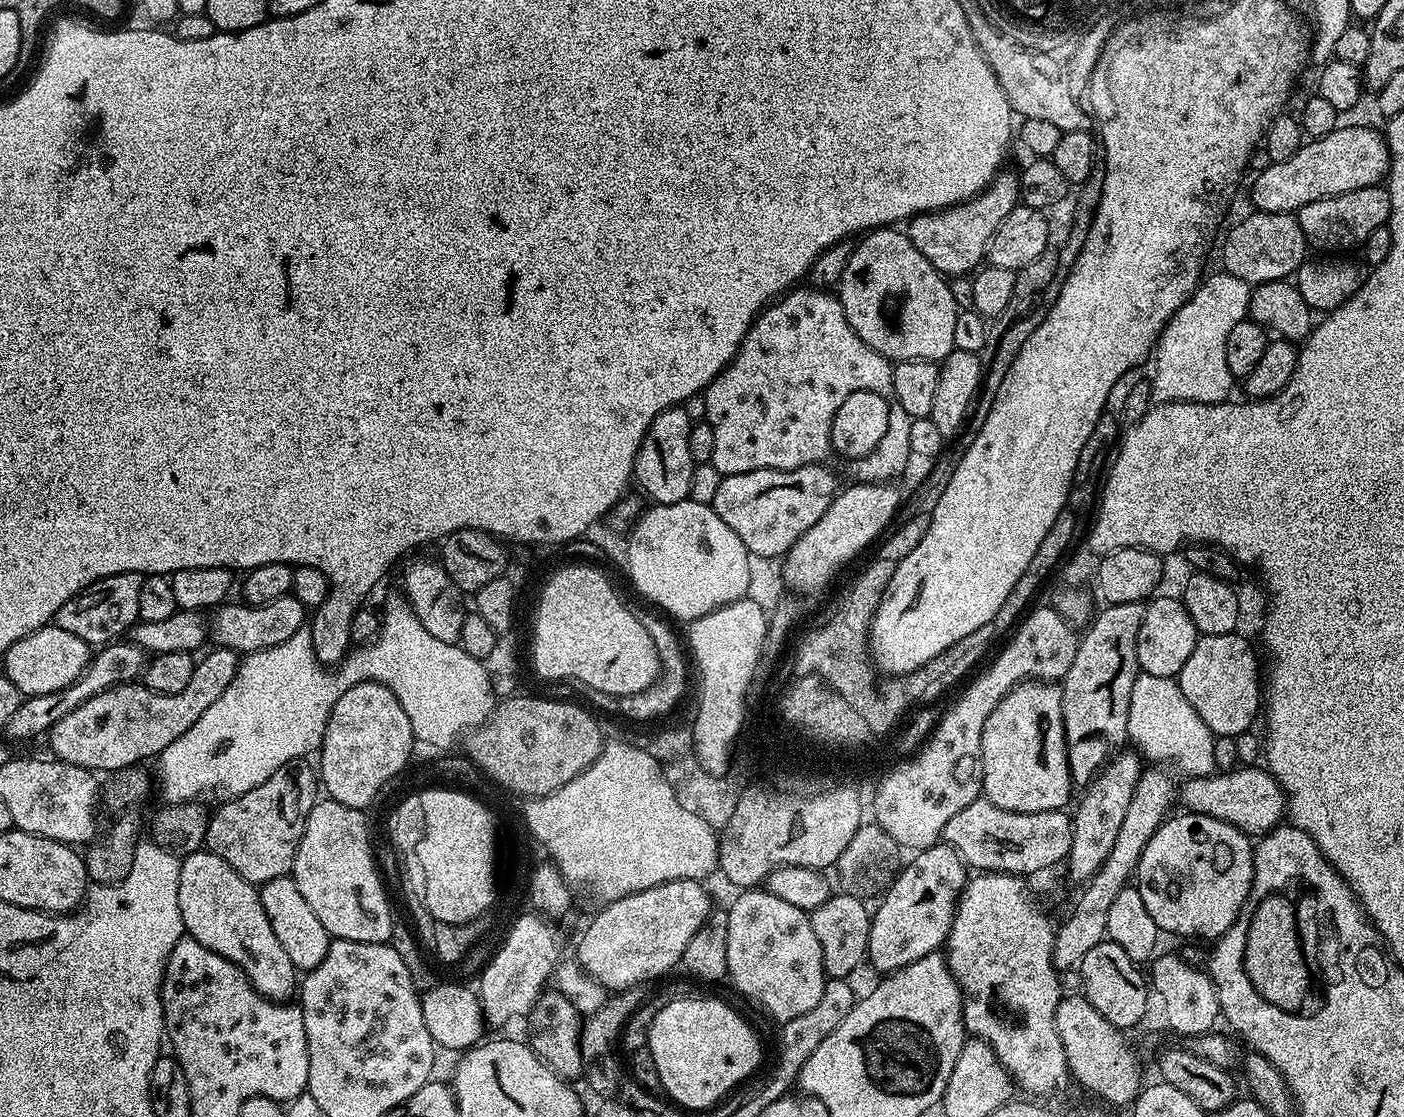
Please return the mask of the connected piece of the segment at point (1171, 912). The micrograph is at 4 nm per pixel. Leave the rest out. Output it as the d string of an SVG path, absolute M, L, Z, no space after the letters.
M1185 811L1184 816L1172 814L1160 825L1160 829L1146 842L1134 873L1134 887L1146 902L1146 911L1160 928L1161 933L1173 932L1176 936L1201 936L1215 942L1230 930L1238 918L1241 906L1246 902L1252 885L1254 844L1233 824L1218 818Z

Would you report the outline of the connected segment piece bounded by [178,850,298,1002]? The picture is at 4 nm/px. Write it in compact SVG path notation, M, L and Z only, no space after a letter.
M207 850L190 852L183 857L178 882L178 906L182 910L184 931L191 939L202 942L214 954L222 954L234 966L238 966L246 974L246 978L266 997L267 1000L288 1002L298 992L298 970L294 962L286 955L278 943L274 930L270 930L270 918L266 918L266 910L262 910L262 902L257 885L251 884L242 874L238 874L222 858Z

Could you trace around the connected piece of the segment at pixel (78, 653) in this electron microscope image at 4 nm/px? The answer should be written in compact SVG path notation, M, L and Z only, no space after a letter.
M45 626L14 642L14 646L10 646L2 653L2 660L4 660L3 675L8 676L10 682L14 682L14 686L18 686L21 697L54 694L74 683L88 667L90 645L66 630Z

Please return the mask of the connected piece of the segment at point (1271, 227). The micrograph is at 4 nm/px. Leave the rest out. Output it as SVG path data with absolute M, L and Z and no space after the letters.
M1251 211L1228 234L1222 250L1223 269L1250 286L1295 275L1307 259L1308 243L1301 224L1289 212Z

